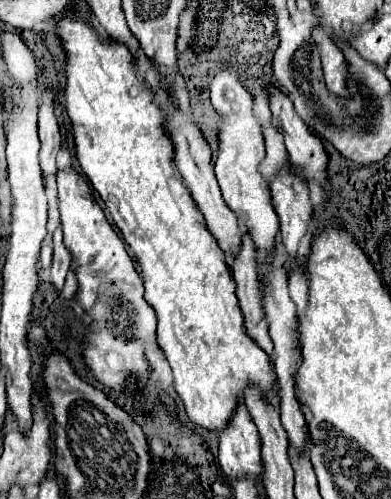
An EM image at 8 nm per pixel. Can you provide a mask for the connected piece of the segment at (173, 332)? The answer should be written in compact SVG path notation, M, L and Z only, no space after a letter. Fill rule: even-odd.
M63 17L57 25L57 33L59 37L63 39L63 45L65 45L65 51L67 51L67 87L65 87L65 97L67 97L67 113L71 117L71 123L73 123L73 137L75 137L75 143L77 143L77 159L81 163L81 169L85 171L85 175L89 177L91 185L95 187L95 191L101 195L101 199L105 201L105 205L109 207L109 213L115 221L115 225L119 227L121 231L121 237L123 241L131 247L131 251L135 253L139 265L141 265L141 275L145 279L145 299L151 303L151 307L155 307L155 313L157 313L157 341L161 345L161 349L165 351L167 355L167 361L173 369L173 377L175 377L175 391L179 393L179 397L183 399L185 403L185 411L187 411L187 417L205 427L207 431L221 431L221 441L219 441L219 465L223 469L223 473L227 477L243 477L243 475L251 475L253 479L261 477L263 475L263 463L261 463L261 439L259 439L259 433L257 433L257 427L255 423L251 423L251 417L247 415L247 409L245 405L241 405L243 397L245 397L245 389L247 385L249 387L257 387L261 393L263 393L263 401L267 405L275 405L277 403L277 377L275 377L275 371L273 371L273 363L269 359L269 355L247 335L245 331L245 317L243 317L243 311L239 307L239 299L237 299L237 283L233 281L233 275L231 275L231 269L229 265L225 263L225 257L223 257L223 251L221 247L217 245L217 239L207 231L205 225L201 225L201 213L193 207L193 199L189 197L189 191L187 187L183 187L179 175L173 171L171 167L171 159L173 159L173 145L163 129L163 113L159 111L157 103L153 101L153 95L151 95L151 89L147 87L143 75L139 75L139 71L135 69L135 65L131 63L131 53L127 51L127 47L123 47L121 43L113 43L109 41L107 45L103 43L103 39L99 37L99 33L95 29L91 29L85 21L79 21L79 19L71 19L71 17Z

